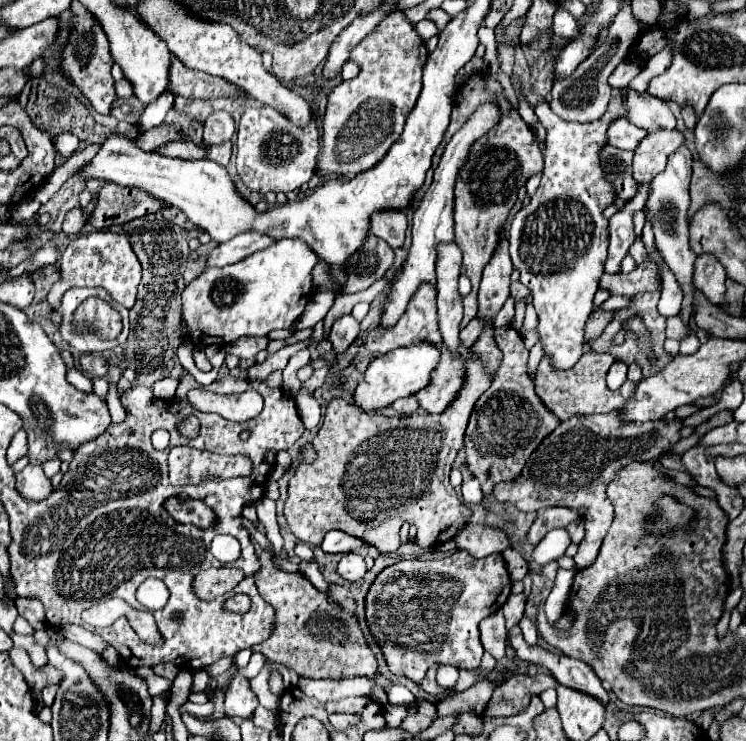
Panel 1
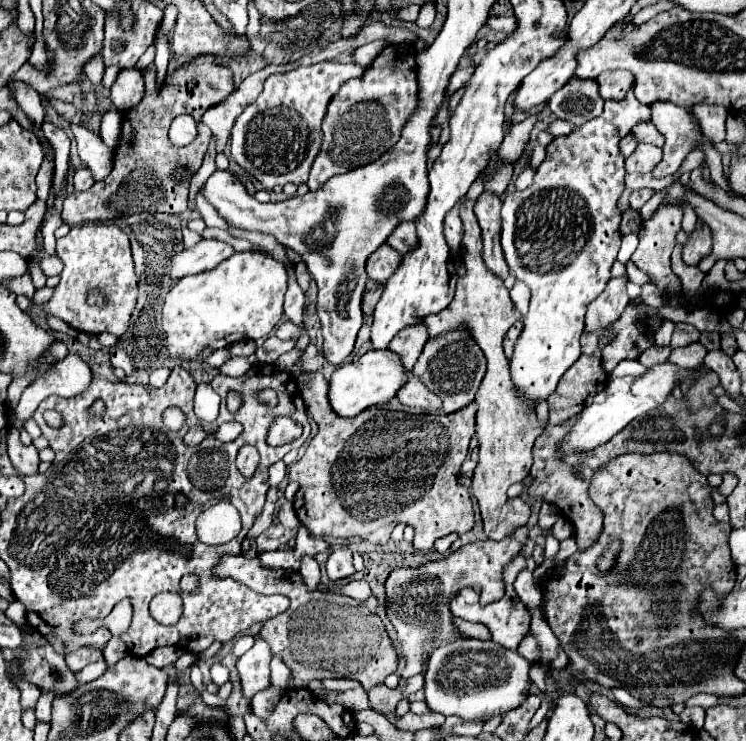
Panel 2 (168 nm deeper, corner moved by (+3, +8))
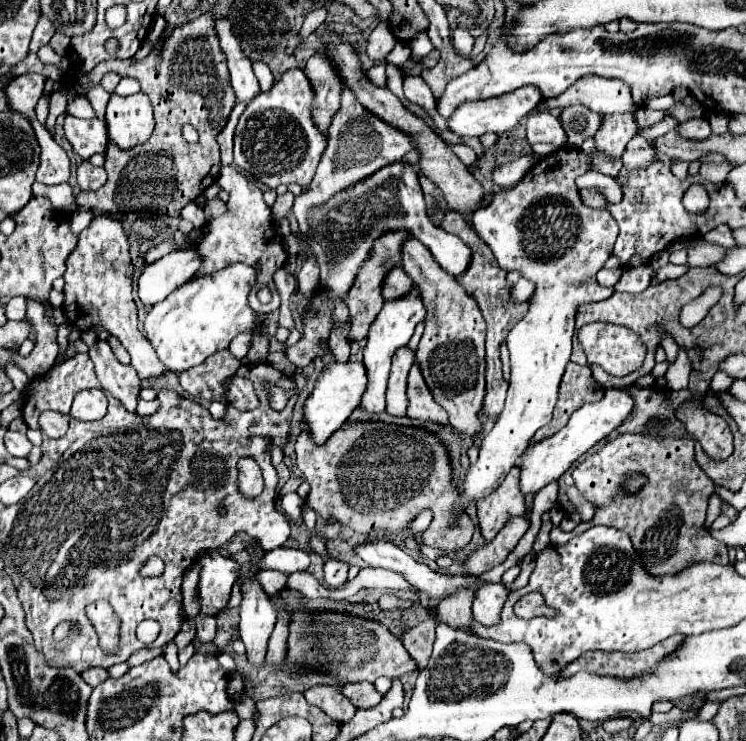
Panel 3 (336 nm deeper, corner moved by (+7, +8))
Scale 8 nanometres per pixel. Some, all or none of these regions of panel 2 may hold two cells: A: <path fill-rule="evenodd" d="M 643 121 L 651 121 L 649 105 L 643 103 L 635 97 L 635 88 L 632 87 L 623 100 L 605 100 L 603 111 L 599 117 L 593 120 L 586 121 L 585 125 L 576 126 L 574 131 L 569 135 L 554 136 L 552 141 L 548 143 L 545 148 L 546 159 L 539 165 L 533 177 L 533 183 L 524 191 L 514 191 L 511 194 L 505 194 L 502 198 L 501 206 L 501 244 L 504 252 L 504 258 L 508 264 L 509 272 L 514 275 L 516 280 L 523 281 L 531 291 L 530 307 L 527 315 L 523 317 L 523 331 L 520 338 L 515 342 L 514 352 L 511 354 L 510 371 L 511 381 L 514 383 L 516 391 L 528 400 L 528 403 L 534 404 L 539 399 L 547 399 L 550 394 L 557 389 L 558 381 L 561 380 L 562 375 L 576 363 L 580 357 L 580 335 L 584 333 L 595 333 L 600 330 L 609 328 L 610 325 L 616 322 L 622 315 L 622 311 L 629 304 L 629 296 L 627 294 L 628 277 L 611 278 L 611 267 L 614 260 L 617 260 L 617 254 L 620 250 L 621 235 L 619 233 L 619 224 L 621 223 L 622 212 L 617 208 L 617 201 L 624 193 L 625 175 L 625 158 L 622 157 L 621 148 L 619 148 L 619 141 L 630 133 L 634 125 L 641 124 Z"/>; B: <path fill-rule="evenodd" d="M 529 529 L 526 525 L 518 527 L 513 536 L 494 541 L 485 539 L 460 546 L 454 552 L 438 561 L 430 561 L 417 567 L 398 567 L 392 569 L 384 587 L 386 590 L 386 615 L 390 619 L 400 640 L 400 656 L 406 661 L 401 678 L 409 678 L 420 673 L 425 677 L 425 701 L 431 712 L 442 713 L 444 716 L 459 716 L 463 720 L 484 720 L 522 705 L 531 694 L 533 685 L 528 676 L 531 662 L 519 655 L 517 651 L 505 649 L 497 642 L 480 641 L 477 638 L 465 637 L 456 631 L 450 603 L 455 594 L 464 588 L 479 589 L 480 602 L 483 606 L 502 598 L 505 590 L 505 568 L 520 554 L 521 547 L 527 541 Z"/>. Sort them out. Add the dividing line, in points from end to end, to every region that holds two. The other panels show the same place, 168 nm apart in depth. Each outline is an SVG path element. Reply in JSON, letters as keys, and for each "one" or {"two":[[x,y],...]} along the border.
{"A":{"two":[[611,278],[587,306],[583,319],[583,331]]},"B":{"two":[[465,637],[459,637],[447,644],[439,645],[429,655],[423,672]]}}

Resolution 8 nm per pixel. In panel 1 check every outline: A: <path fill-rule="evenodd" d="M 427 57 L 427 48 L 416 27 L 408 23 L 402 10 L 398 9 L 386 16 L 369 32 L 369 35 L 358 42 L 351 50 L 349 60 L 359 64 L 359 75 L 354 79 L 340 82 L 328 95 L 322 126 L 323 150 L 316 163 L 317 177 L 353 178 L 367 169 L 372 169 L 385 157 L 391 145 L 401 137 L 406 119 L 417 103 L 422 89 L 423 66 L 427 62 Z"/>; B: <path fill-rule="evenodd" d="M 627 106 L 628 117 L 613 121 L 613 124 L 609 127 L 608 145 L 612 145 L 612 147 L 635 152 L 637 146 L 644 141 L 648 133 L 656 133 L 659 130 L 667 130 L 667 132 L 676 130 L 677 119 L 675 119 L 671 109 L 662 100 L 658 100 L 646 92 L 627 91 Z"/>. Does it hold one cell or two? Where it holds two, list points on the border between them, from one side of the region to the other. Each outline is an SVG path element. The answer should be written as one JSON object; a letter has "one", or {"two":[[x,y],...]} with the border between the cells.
{"A":"one","B":{"two":[[625,118],[637,125],[648,132]]}}

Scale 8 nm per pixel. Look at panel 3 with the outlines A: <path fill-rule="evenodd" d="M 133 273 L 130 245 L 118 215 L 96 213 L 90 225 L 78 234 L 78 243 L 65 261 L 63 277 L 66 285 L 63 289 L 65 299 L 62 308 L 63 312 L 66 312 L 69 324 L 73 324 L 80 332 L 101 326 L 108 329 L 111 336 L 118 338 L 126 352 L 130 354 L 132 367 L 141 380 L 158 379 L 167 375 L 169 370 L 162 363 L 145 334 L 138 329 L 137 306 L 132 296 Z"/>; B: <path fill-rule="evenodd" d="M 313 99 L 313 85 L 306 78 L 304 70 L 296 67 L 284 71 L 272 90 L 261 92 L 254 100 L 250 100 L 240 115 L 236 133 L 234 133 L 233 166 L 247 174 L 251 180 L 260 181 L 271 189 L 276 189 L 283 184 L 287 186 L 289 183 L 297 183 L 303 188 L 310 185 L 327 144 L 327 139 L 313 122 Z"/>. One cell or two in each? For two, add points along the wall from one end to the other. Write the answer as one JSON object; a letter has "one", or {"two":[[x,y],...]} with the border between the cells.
{"A":"one","B":"one"}

